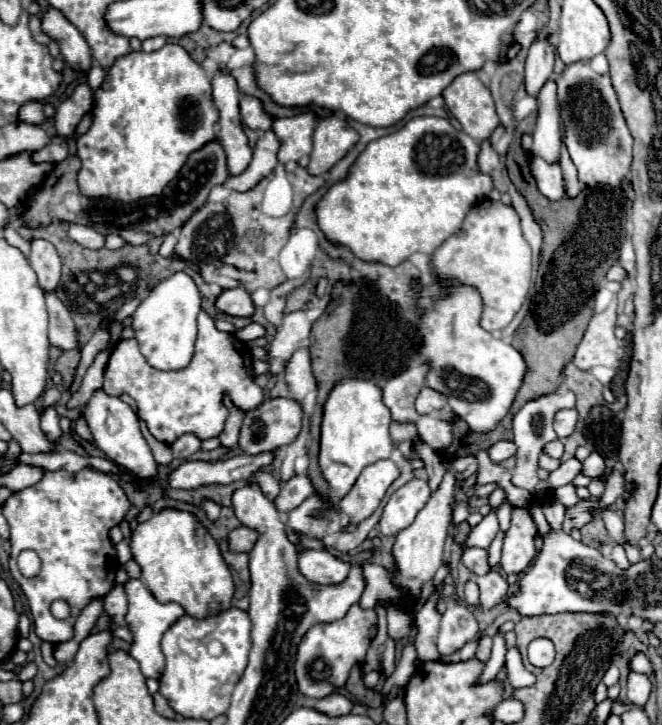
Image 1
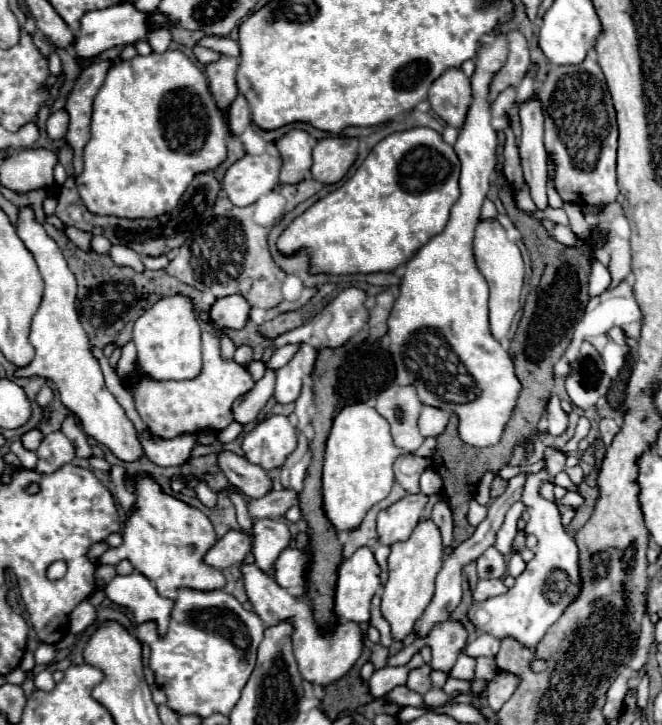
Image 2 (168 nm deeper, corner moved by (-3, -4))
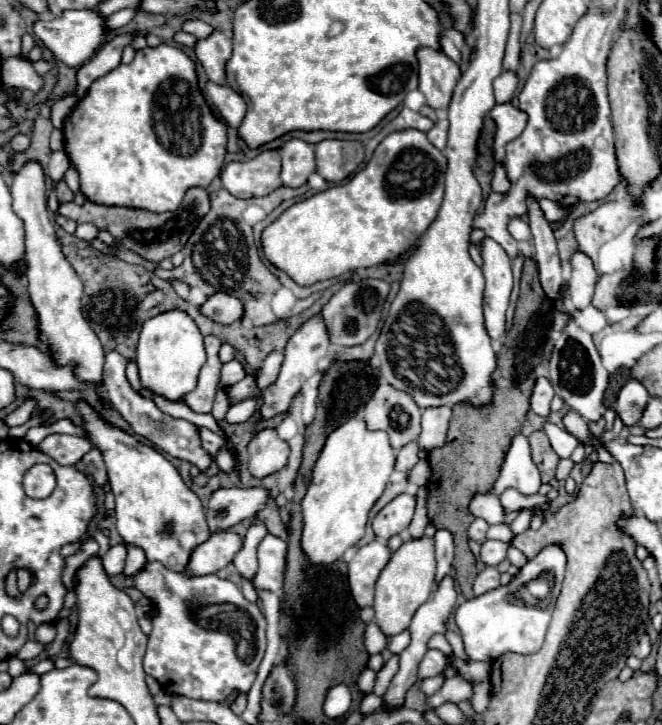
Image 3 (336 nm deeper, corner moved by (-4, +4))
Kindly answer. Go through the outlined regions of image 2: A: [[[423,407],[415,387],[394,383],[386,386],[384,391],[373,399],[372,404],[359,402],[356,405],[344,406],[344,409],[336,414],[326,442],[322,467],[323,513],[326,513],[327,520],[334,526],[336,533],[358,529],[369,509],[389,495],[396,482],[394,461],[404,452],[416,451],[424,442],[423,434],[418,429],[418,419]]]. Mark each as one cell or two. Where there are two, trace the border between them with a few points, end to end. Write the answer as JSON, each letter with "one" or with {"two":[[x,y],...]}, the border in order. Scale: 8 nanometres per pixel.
{"A":{"two":[[372,404],[389,426],[393,443],[403,452]]}}

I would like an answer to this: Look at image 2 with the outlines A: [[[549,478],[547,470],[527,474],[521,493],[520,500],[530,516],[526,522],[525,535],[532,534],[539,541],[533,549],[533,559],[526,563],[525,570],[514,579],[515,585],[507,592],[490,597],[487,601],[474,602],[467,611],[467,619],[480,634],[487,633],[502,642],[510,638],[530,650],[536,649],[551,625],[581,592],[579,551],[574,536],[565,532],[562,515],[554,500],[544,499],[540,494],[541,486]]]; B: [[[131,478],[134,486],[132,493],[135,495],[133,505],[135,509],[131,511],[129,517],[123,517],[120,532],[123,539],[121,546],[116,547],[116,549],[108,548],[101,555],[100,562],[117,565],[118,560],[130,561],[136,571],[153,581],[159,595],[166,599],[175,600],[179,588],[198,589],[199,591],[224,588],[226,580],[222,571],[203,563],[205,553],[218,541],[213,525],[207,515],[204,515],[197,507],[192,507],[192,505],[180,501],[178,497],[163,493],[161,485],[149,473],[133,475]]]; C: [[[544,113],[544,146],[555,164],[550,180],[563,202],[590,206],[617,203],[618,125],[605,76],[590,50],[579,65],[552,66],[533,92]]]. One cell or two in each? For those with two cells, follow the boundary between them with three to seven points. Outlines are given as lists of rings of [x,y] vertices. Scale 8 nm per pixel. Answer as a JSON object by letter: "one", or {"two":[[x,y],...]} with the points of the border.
{"A":"one","B":"one","C":"one"}

